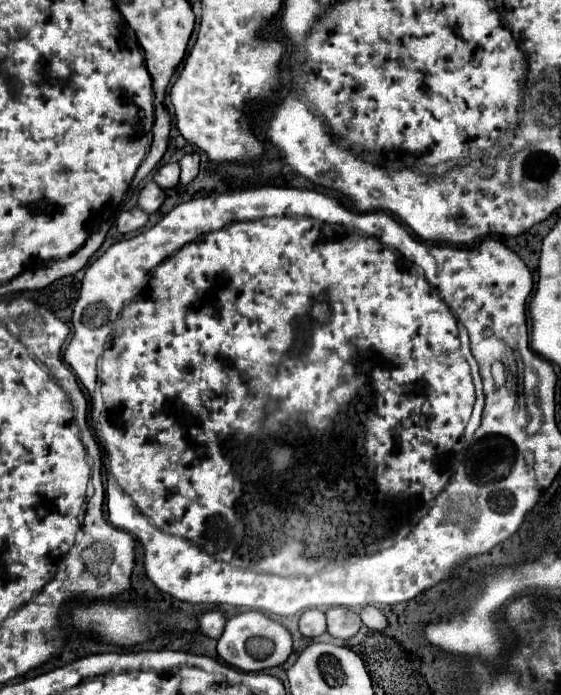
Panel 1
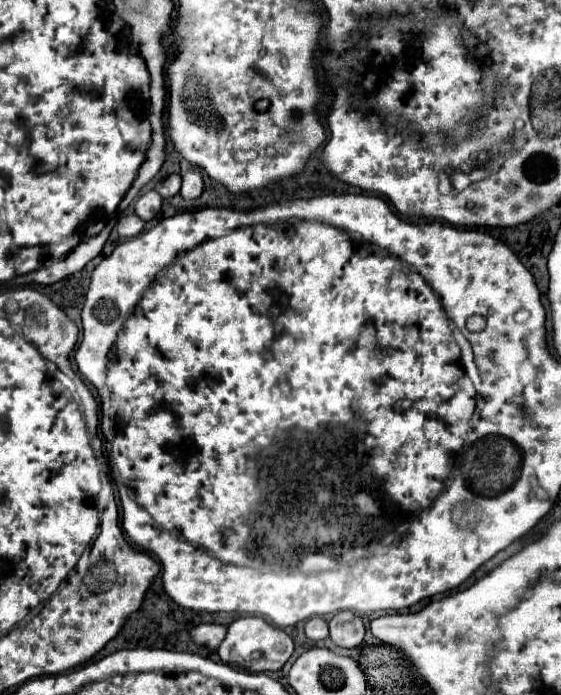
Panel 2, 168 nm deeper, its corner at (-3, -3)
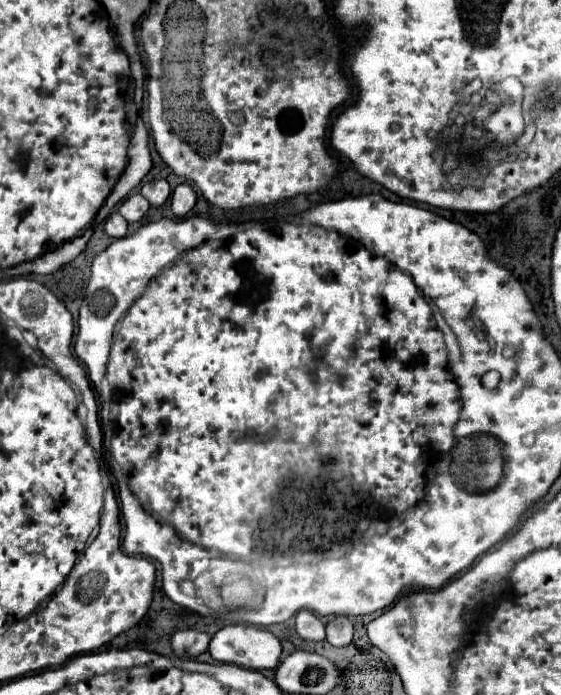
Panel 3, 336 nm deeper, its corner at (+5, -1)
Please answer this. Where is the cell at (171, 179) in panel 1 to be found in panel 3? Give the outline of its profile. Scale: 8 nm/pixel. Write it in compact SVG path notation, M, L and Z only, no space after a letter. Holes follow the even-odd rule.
M155 179L155 181L149 181L143 185L141 189L143 197L153 205L153 207L159 207L167 201L167 197L171 195L171 187L165 179Z

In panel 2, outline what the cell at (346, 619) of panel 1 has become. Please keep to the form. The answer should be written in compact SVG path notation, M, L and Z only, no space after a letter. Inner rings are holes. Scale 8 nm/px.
M341 611L329 621L329 637L339 647L357 647L361 645L365 635L365 627L359 615L351 611Z

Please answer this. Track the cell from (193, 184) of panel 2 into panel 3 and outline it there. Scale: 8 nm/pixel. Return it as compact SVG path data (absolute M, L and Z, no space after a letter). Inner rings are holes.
M187 183L177 185L173 195L171 195L171 209L173 209L173 213L177 217L185 217L193 209L195 199L197 199L197 195L195 195L191 185L187 185Z

